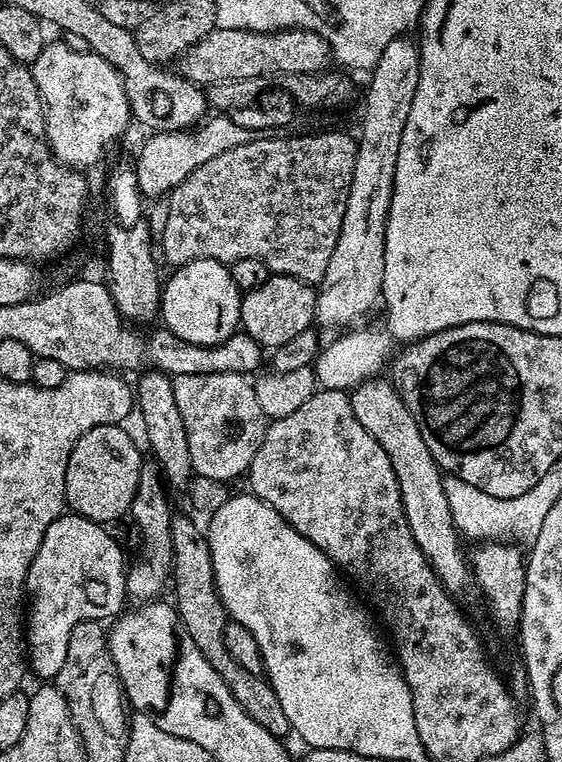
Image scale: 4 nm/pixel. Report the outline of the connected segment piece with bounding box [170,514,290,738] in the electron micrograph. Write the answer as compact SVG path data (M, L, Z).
M173 515L170 522L170 538L172 539L172 571L171 587L176 587L174 607L180 621L186 626L186 634L194 638L198 650L202 650L202 658L214 666L214 670L226 682L226 686L234 694L234 698L243 706L244 712L258 726L262 726L277 738L289 735L290 725L282 706L278 702L276 692L263 675L247 672L234 658L230 658L230 650L226 650L224 631L230 622L228 611L222 606L222 598L216 589L214 566L210 558L208 537L188 516Z

